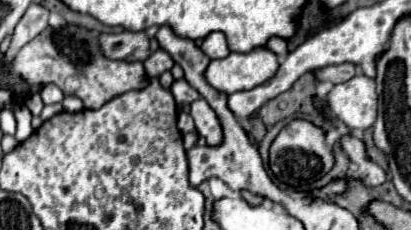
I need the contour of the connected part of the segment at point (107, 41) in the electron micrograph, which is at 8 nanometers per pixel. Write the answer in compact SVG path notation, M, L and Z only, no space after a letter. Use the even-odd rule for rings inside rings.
M144 31L102 33L100 35L100 51L108 59L144 61L150 55L150 41Z

